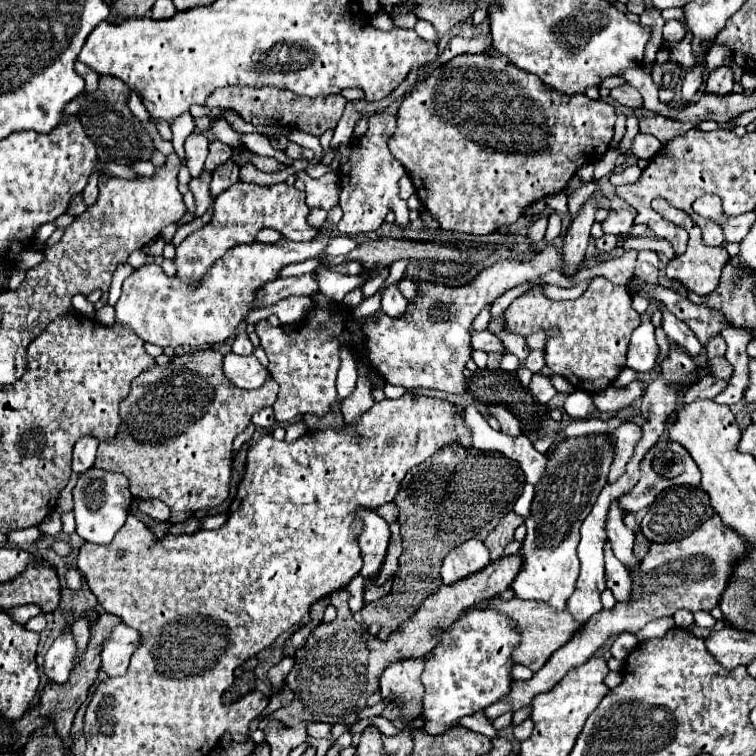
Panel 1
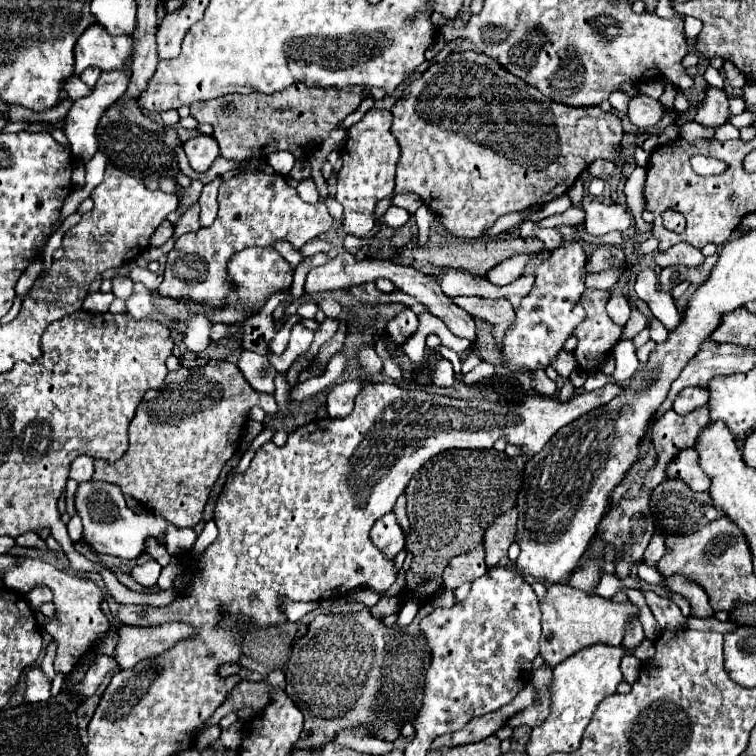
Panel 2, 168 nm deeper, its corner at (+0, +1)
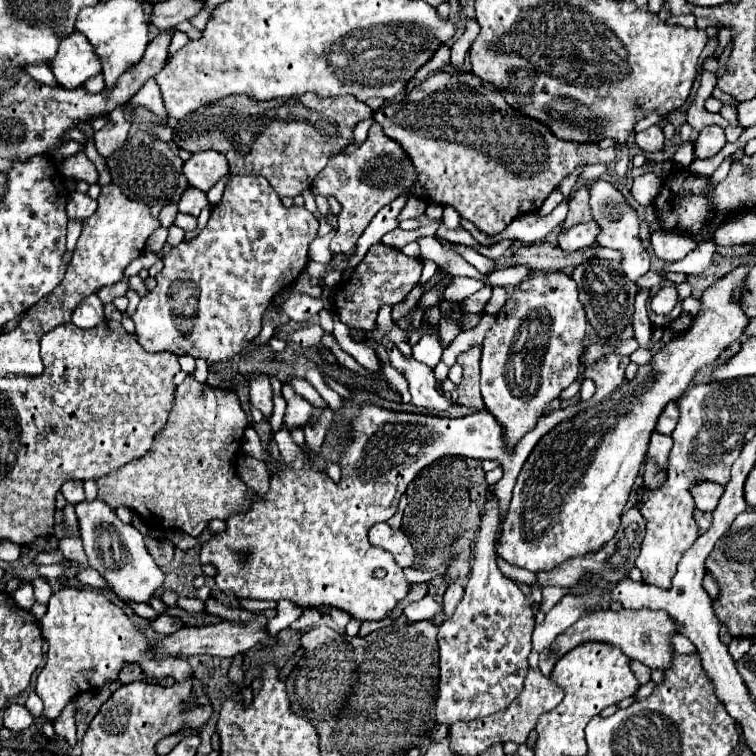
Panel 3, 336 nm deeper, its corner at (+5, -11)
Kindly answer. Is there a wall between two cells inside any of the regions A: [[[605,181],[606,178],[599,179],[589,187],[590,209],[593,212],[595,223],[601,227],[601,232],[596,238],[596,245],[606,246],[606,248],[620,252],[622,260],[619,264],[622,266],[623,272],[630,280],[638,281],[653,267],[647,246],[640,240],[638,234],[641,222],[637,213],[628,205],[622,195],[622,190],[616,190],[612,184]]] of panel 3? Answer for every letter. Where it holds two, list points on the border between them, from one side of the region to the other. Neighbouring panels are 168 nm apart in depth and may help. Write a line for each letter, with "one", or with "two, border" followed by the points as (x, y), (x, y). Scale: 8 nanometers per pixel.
A: one

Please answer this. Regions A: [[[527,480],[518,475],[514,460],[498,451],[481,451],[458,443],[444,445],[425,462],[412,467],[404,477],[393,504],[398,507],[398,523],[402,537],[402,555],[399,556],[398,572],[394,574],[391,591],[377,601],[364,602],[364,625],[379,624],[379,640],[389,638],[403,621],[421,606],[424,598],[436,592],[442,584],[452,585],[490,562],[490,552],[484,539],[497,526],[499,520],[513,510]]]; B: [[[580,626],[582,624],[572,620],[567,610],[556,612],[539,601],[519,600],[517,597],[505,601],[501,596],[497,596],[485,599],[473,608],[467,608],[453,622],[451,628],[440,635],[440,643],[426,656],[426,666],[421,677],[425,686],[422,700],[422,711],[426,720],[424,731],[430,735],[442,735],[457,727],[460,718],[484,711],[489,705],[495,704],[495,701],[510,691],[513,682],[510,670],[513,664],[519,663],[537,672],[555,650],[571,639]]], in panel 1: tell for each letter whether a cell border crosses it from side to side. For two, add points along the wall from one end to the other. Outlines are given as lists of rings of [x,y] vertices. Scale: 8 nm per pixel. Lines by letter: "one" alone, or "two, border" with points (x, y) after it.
A: two, border (483, 541), (476, 538), (468, 538), (456, 545), (442, 559), (439, 568), (442, 583)
B: two, border (461, 615), (474, 608), (493, 607), (508, 617), (519, 638), (510, 653), (513, 663)

